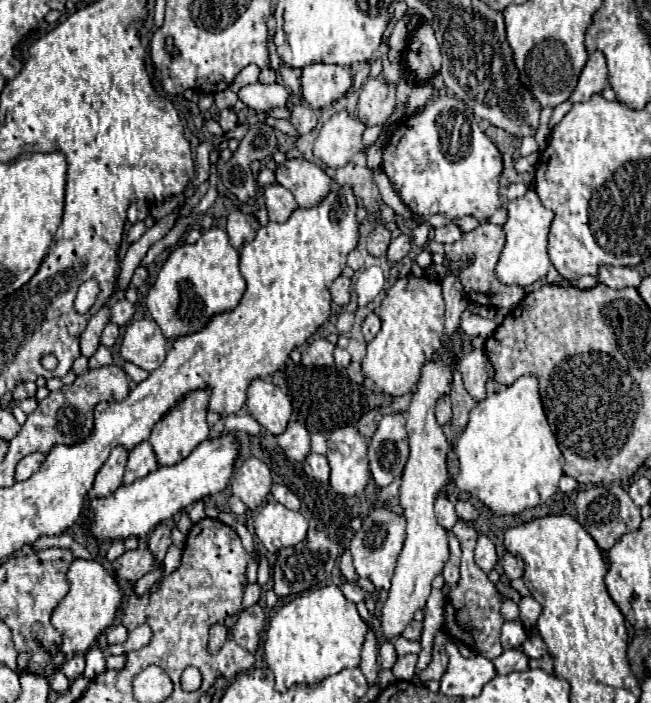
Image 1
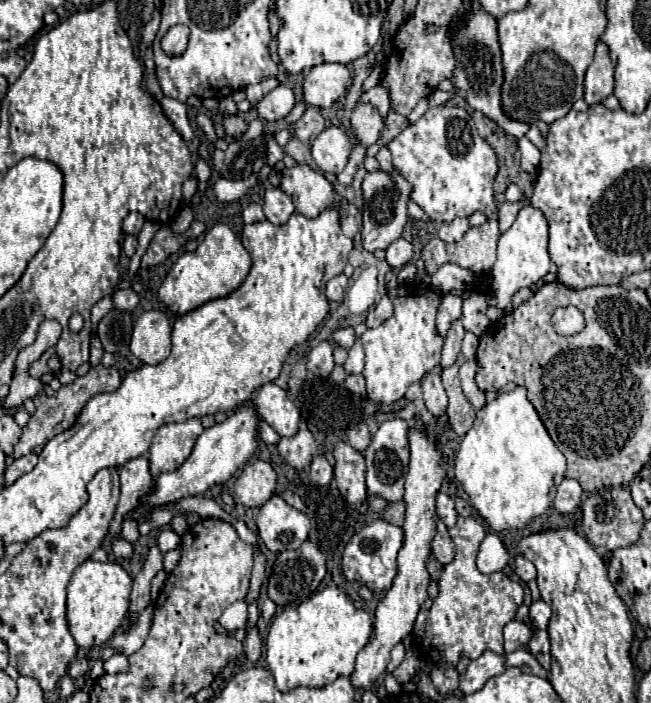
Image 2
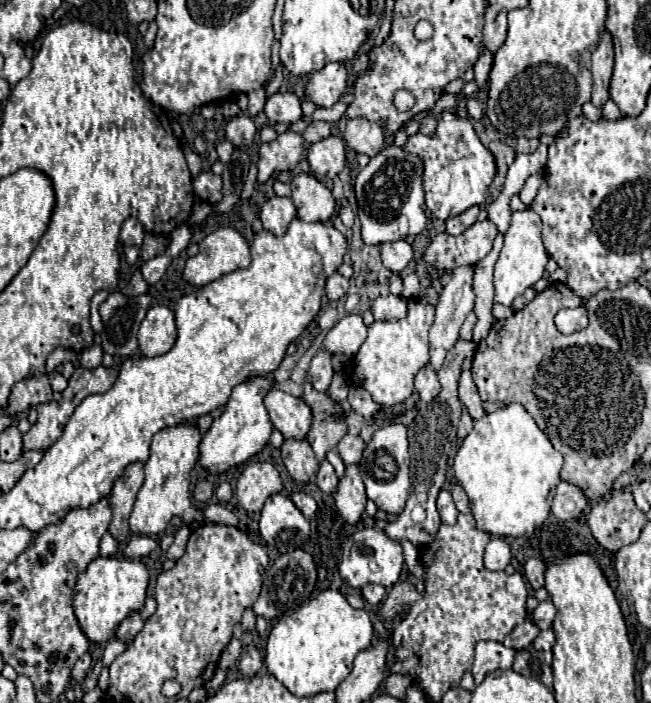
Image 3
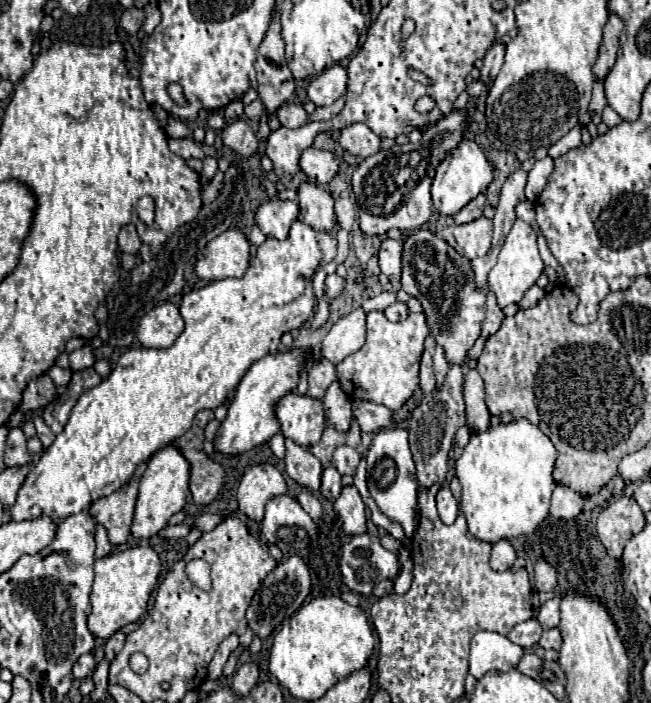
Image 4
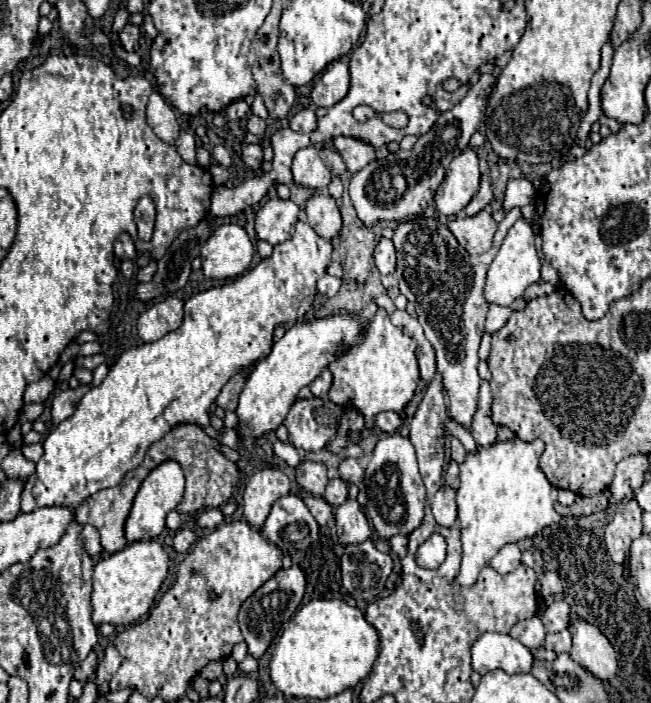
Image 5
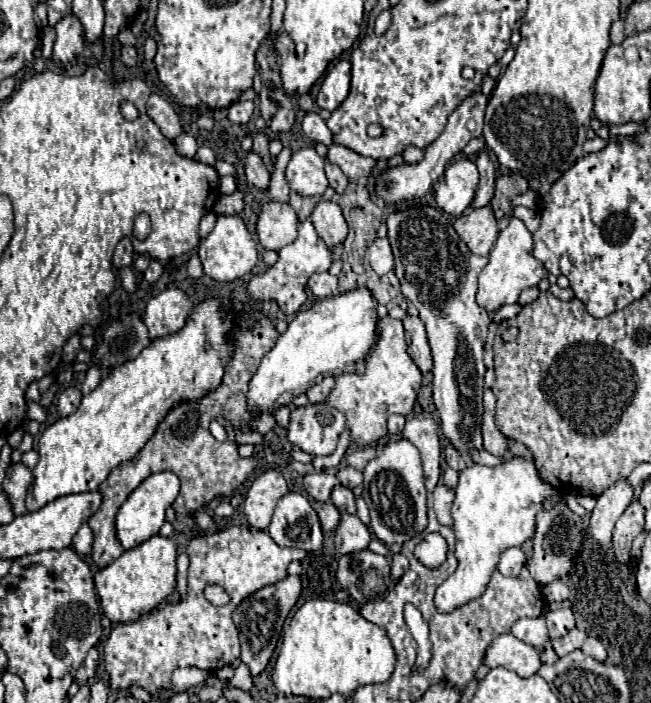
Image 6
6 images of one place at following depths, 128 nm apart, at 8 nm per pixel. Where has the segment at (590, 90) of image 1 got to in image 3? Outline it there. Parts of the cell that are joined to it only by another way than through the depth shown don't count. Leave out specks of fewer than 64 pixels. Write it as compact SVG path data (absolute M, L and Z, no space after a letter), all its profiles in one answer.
M604 32L602 42L592 54L592 94L591 102L602 109L609 99L609 83L614 66L614 48L612 48L612 36L610 32Z

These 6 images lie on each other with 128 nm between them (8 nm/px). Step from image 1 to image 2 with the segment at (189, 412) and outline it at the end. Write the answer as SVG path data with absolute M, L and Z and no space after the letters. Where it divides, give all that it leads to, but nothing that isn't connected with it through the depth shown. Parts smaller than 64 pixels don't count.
M192 418L186 422L172 422L158 428L152 444L150 444L150 474L156 480L162 472L170 472L182 466L182 462L190 456L196 438L202 434L200 418Z

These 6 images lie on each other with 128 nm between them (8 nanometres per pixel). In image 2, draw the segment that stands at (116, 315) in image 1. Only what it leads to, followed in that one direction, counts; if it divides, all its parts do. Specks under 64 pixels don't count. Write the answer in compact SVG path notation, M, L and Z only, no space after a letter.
M124 288L124 290L114 290L112 294L112 302L118 310L134 310L136 304L138 304L138 294L132 290L132 288Z

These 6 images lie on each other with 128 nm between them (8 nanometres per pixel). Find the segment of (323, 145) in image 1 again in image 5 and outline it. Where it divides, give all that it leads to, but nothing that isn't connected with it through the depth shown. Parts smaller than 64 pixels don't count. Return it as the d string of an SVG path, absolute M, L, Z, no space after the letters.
M308 146L296 152L292 162L292 174L296 184L310 190L324 190L332 180L330 170L324 166L320 152L314 146Z

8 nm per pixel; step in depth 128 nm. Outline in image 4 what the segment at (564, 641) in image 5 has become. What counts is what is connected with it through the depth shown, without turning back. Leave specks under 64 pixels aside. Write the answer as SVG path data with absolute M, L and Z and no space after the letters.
M552 628L552 630L546 630L542 632L542 638L538 642L544 650L554 650L558 652L560 650L560 644L562 644L562 634L558 628Z

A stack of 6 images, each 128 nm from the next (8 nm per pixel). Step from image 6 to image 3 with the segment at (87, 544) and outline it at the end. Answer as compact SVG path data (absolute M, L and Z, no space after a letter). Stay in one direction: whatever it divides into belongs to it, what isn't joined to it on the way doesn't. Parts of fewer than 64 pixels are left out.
M106 532L104 536L102 536L102 540L100 540L100 556L112 556L114 552L116 552L116 548L118 548L118 542Z

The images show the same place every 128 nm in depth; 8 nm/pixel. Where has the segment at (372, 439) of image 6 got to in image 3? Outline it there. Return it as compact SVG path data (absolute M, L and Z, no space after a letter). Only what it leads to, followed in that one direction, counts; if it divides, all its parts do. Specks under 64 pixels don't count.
M418 298L408 302L408 316L398 322L374 320L368 326L368 338L354 356L354 368L346 370L352 384L358 384L370 392L374 402L382 406L394 406L410 398L414 392L414 376L428 364L428 330L434 322L434 306L422 304Z

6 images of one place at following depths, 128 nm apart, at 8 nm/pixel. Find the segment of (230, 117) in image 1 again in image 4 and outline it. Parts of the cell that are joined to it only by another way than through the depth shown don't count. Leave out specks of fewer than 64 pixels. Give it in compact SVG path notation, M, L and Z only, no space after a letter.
M236 120L230 126L226 126L222 130L222 140L228 148L232 148L234 152L250 158L252 154L258 152L258 138L254 134L254 130L250 128L248 122L244 120Z

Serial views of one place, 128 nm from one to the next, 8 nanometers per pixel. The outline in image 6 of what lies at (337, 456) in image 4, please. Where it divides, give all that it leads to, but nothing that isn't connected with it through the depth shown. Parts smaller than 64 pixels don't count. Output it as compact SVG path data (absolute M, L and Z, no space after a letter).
M350 466L340 468L338 474L336 474L336 478L338 478L340 484L344 484L350 490L354 490L354 488L358 488L362 484L362 472L356 470L356 468L350 468Z

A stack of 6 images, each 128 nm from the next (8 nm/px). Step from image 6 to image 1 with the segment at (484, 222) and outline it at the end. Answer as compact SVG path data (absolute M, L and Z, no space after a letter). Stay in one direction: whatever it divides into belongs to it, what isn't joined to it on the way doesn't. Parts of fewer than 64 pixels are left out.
M486 222L486 226L478 226L476 230L466 232L456 244L448 246L446 248L446 260L454 260L454 262L458 262L458 260L472 260L466 268L460 268L460 272L458 272L468 300L472 300L476 304L482 304L482 294L486 294L486 302L490 306L512 310L512 308L516 308L522 302L524 290L520 286L502 286L496 277L495 266L498 258L500 258L504 242L506 242L506 236L504 236L502 226Z

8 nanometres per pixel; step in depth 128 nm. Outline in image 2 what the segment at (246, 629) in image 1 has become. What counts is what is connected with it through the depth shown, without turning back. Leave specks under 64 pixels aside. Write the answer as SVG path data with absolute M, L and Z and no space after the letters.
M252 628L246 638L244 638L244 654L250 662L256 662L262 654L262 640L260 640L260 634L258 634L258 628Z

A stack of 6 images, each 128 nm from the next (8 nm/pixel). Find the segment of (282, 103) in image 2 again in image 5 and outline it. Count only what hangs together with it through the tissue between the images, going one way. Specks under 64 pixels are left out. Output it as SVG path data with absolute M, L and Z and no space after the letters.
M308 108L296 112L292 118L290 118L290 128L296 130L296 132L314 132L318 128L318 120L316 120L316 114Z

